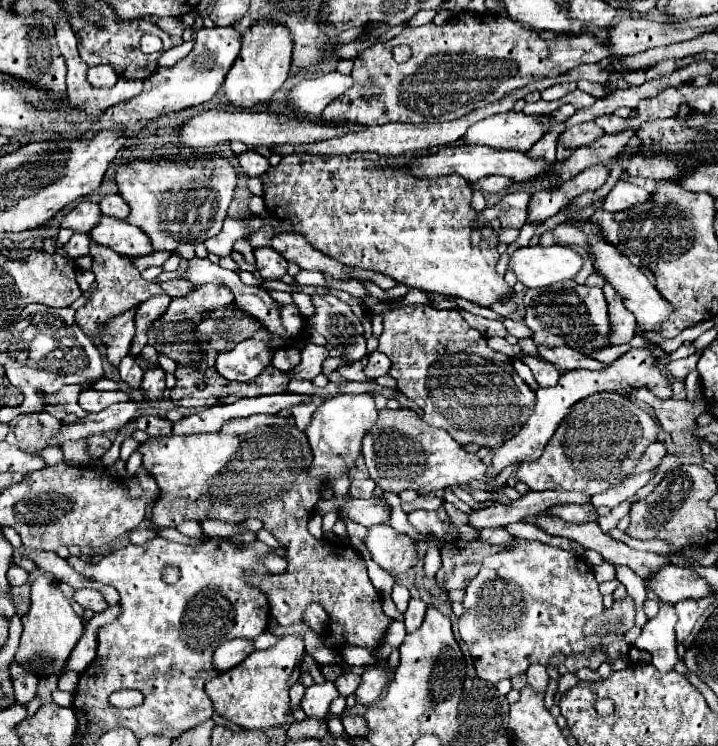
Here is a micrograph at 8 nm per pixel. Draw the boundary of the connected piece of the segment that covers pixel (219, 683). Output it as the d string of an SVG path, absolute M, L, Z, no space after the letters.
M298 634L282 636L268 650L254 650L244 662L206 682L206 694L214 702L214 710L248 730L280 726L290 708L290 680L300 668L304 652L304 638Z

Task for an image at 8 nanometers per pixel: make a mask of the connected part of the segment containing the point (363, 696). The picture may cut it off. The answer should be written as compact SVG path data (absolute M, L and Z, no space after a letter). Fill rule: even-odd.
M374 664L374 666L370 666L362 674L362 682L360 682L358 690L356 690L358 704L364 704L364 706L374 704L380 698L382 690L386 688L386 684L388 684L388 674L390 672L392 670L386 664Z

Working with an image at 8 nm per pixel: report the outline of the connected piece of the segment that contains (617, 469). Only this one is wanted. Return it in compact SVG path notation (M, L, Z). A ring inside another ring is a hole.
M596 392L572 406L572 414L560 422L544 454L534 462L522 462L516 470L516 478L534 492L578 490L594 496L622 482L646 448L656 442L656 436L656 420L628 396L618 392Z

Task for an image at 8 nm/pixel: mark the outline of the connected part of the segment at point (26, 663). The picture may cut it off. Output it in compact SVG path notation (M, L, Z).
M40 574L34 578L32 582L32 590L30 590L30 600L32 606L28 610L28 614L22 618L22 640L16 652L16 662L32 672L34 676L50 676L50 674L62 674L76 642L82 638L84 634L84 622L82 618L74 612L70 600L62 594L58 582L46 574Z

